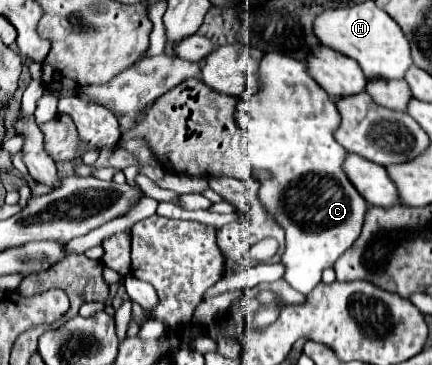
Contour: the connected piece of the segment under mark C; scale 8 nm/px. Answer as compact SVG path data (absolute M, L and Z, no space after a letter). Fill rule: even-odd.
M267 52L259 62L259 92L249 100L241 100L235 106L235 124L239 126L241 142L245 142L245 154L249 156L255 168L271 170L273 178L265 180L259 188L259 198L265 208L275 216L279 226L285 230L287 248L283 254L285 264L285 280L291 288L301 294L309 294L319 282L321 272L331 268L335 260L353 246L353 242L361 234L363 216L367 210L367 202L363 202L361 194L351 186L349 178L343 176L343 158L345 148L333 138L335 126L339 126L339 112L335 108L335 100L307 74L305 64L283 56L279 52Z

